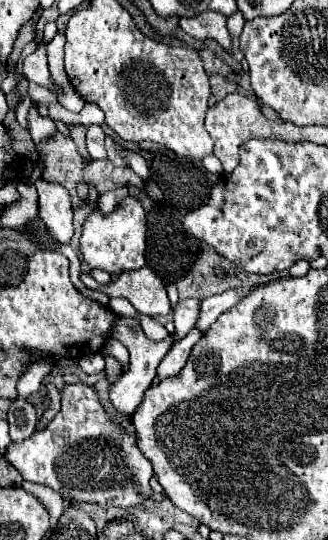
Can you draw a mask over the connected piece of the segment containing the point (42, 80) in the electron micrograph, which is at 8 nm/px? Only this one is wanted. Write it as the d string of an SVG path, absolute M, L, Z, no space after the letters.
M38 45L38 49L28 55L22 63L22 71L24 71L24 77L30 79L30 81L36 81L38 85L50 89L54 94L59 93L59 88L54 86L52 77L50 77L50 71L48 71L48 63L46 63L46 45Z

